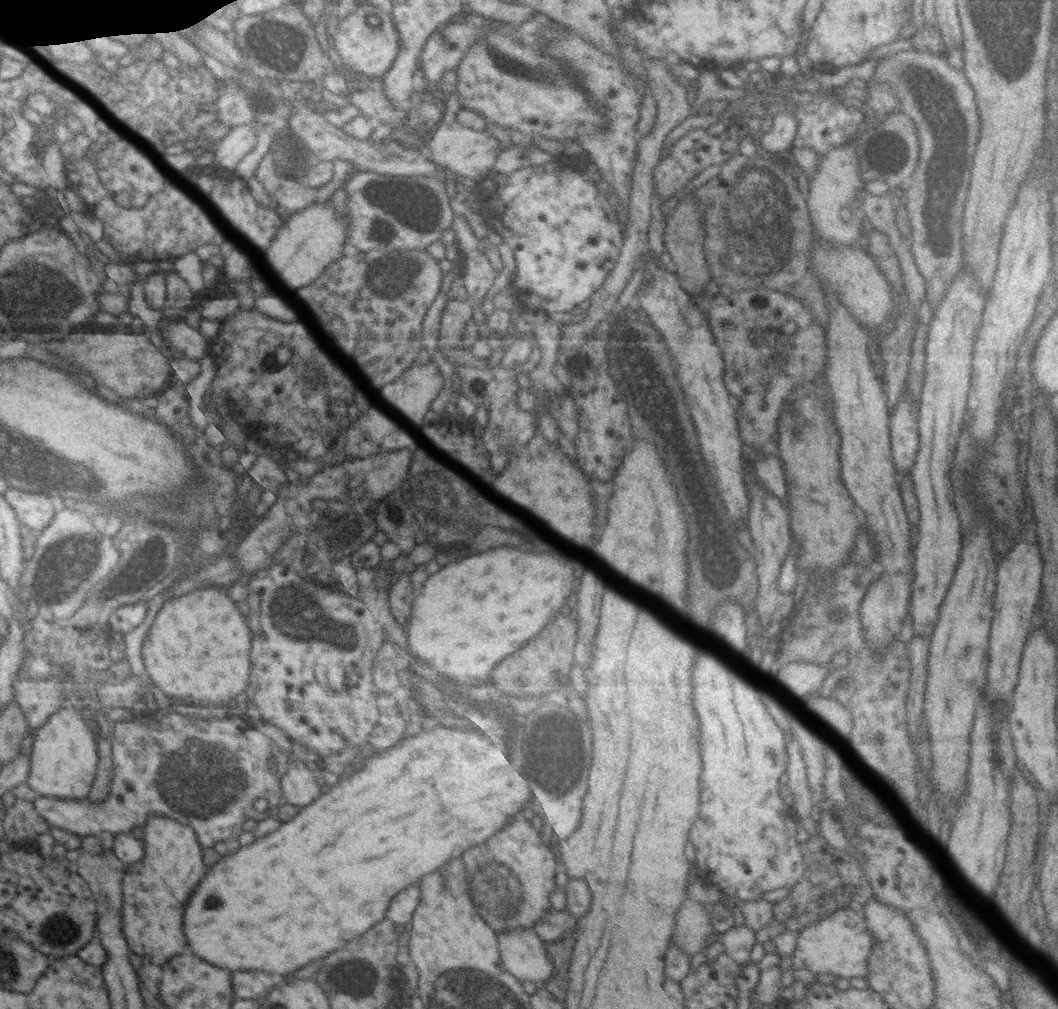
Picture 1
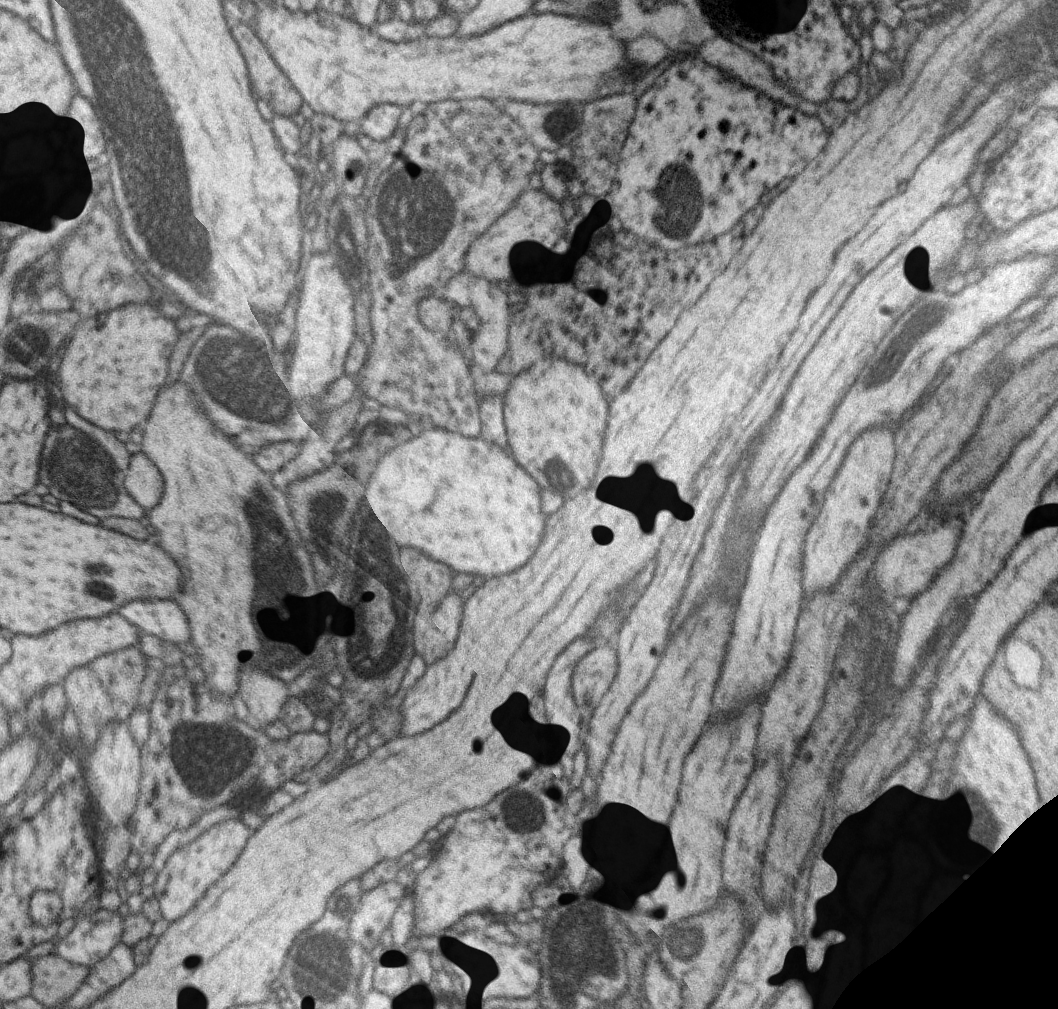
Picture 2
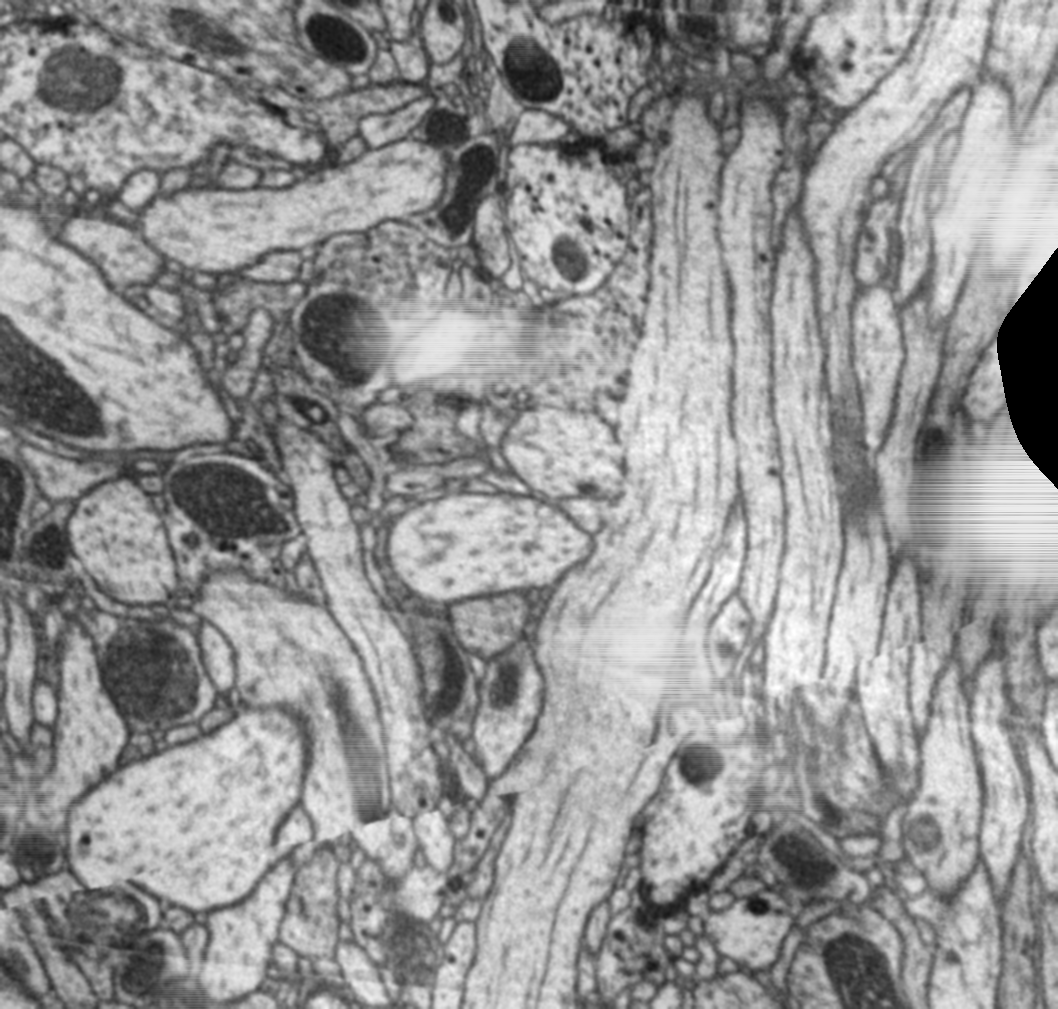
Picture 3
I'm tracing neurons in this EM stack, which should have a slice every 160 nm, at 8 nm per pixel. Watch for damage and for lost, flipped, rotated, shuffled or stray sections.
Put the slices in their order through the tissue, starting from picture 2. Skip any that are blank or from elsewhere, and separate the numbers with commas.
2, 3, 1

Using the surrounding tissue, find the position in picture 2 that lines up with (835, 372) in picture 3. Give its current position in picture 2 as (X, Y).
(811, 466)

